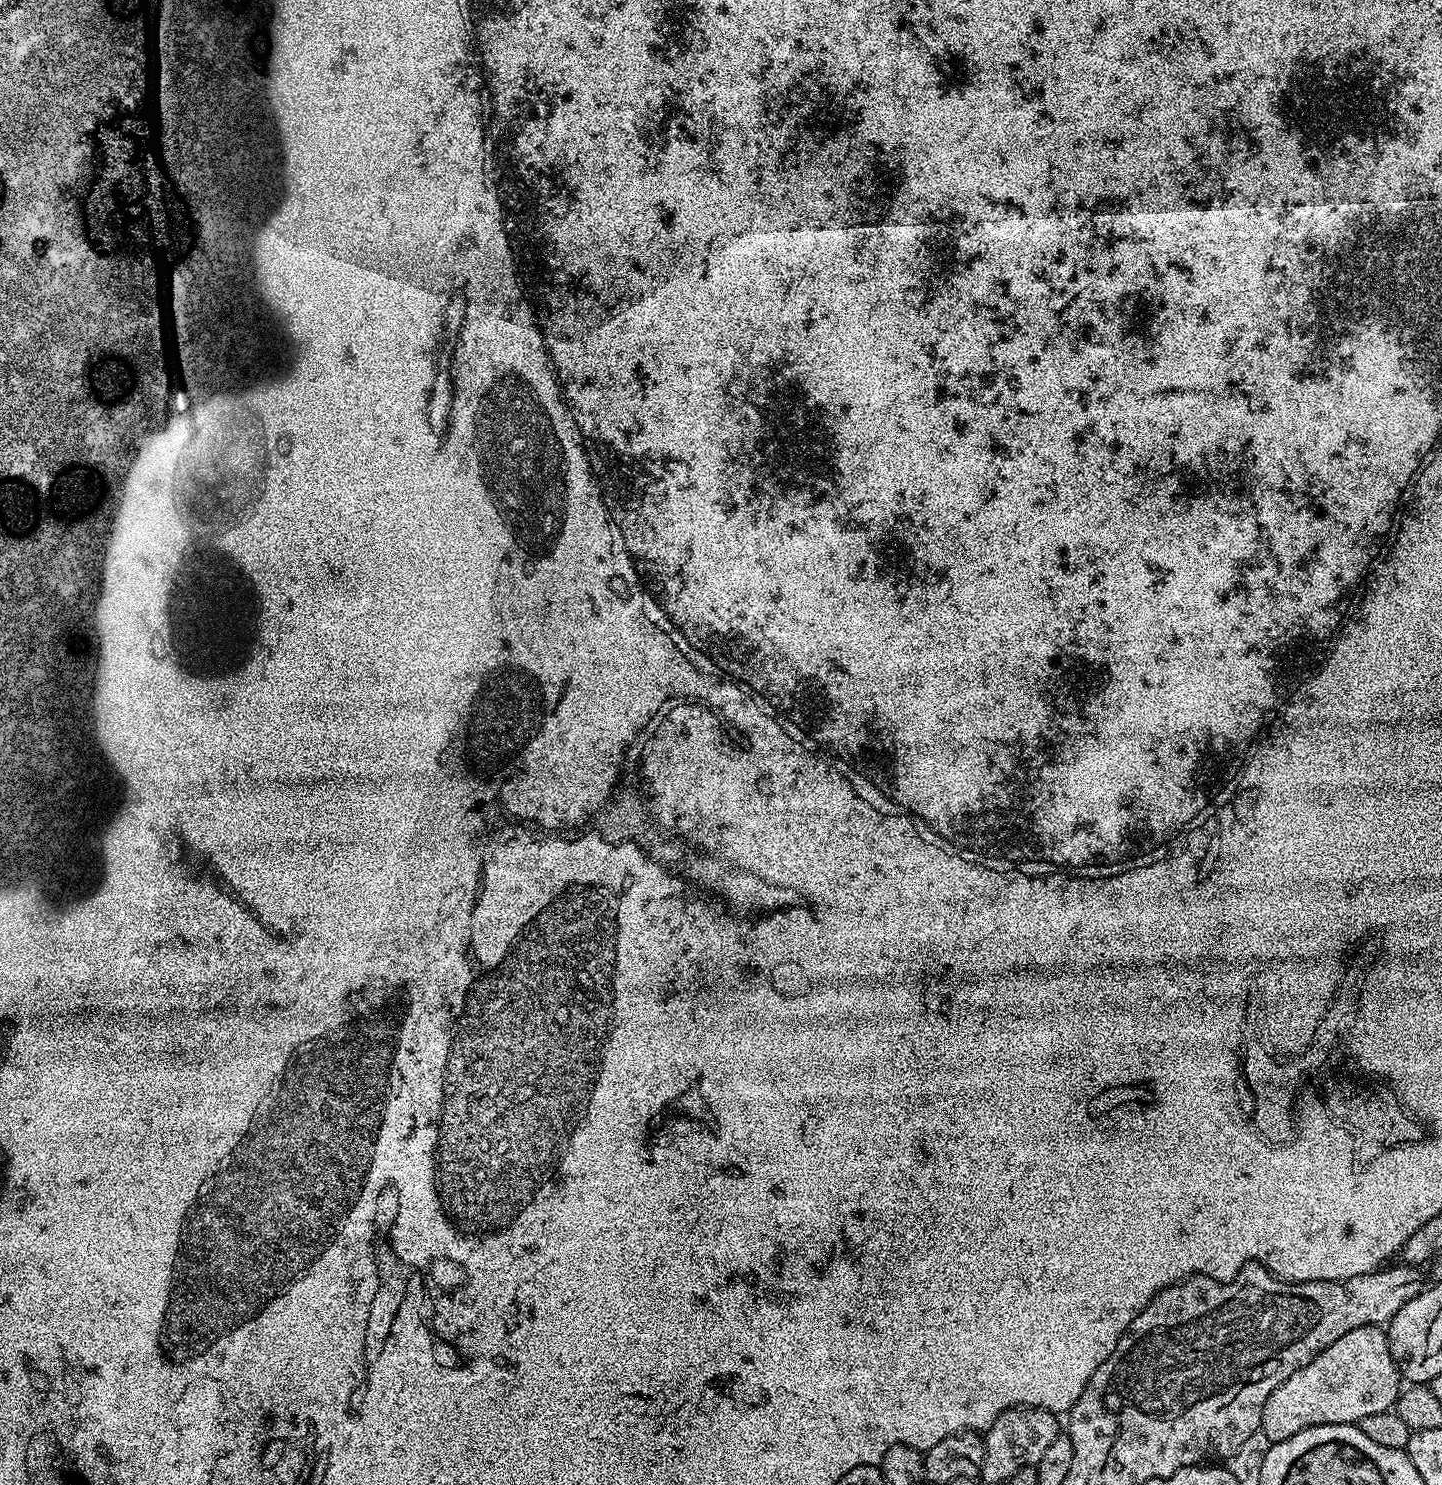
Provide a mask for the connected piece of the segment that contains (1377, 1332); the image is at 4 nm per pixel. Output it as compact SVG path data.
M1374 1324L1358 1326L1358 1330L1350 1330L1350 1334L1342 1334L1342 1338L1338 1338L1338 1342L1334 1342L1330 1346L1326 1346L1326 1350L1322 1350L1322 1354L1318 1354L1313 1358L1313 1360L1306 1362L1306 1366L1302 1366L1298 1370L1294 1370L1294 1374L1290 1374L1290 1378L1286 1378L1286 1382L1282 1382L1282 1386L1278 1386L1278 1390L1274 1390L1274 1394L1270 1394L1270 1398L1266 1398L1266 1406L1262 1406L1262 1422L1260 1423L1260 1431L1264 1432L1266 1434L1266 1438L1271 1440L1273 1444L1277 1444L1286 1438L1294 1438L1294 1434L1298 1434L1310 1426L1318 1426L1319 1424L1359 1425L1360 1420L1362 1418L1366 1418L1370 1414L1382 1414L1383 1412L1393 1411L1396 1406L1396 1399L1400 1397L1401 1391L1402 1377L1400 1375L1400 1367L1396 1365L1396 1360L1392 1356L1387 1331L1385 1331L1383 1327Z

